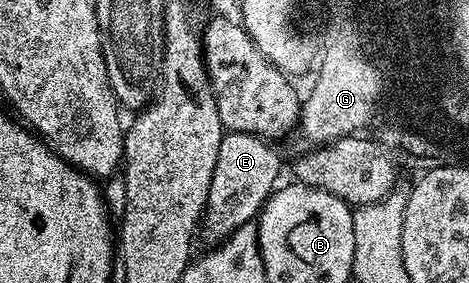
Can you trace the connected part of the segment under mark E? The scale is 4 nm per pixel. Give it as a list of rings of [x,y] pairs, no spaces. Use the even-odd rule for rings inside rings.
[[[228,132],[224,136],[199,229],[200,238],[211,243],[207,245],[221,243],[241,225],[252,222],[271,198],[281,171],[281,157],[274,147],[257,135]]]

